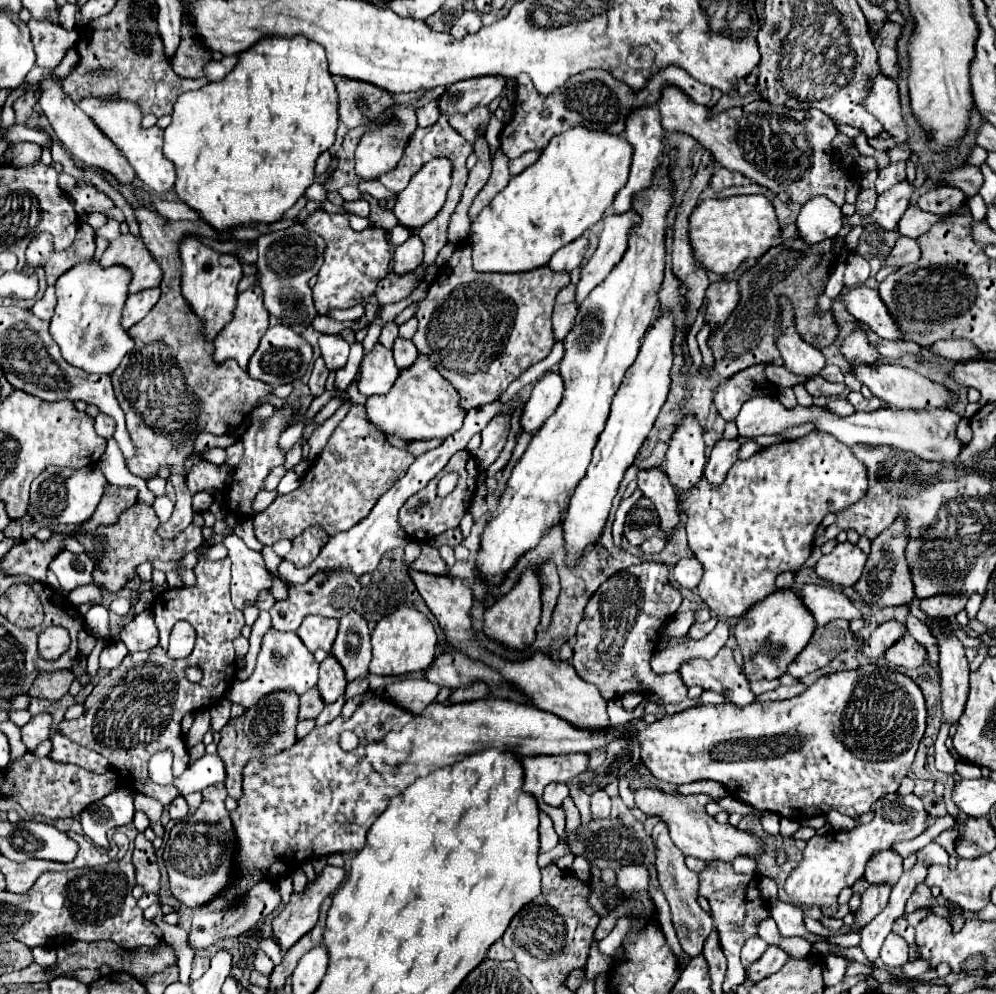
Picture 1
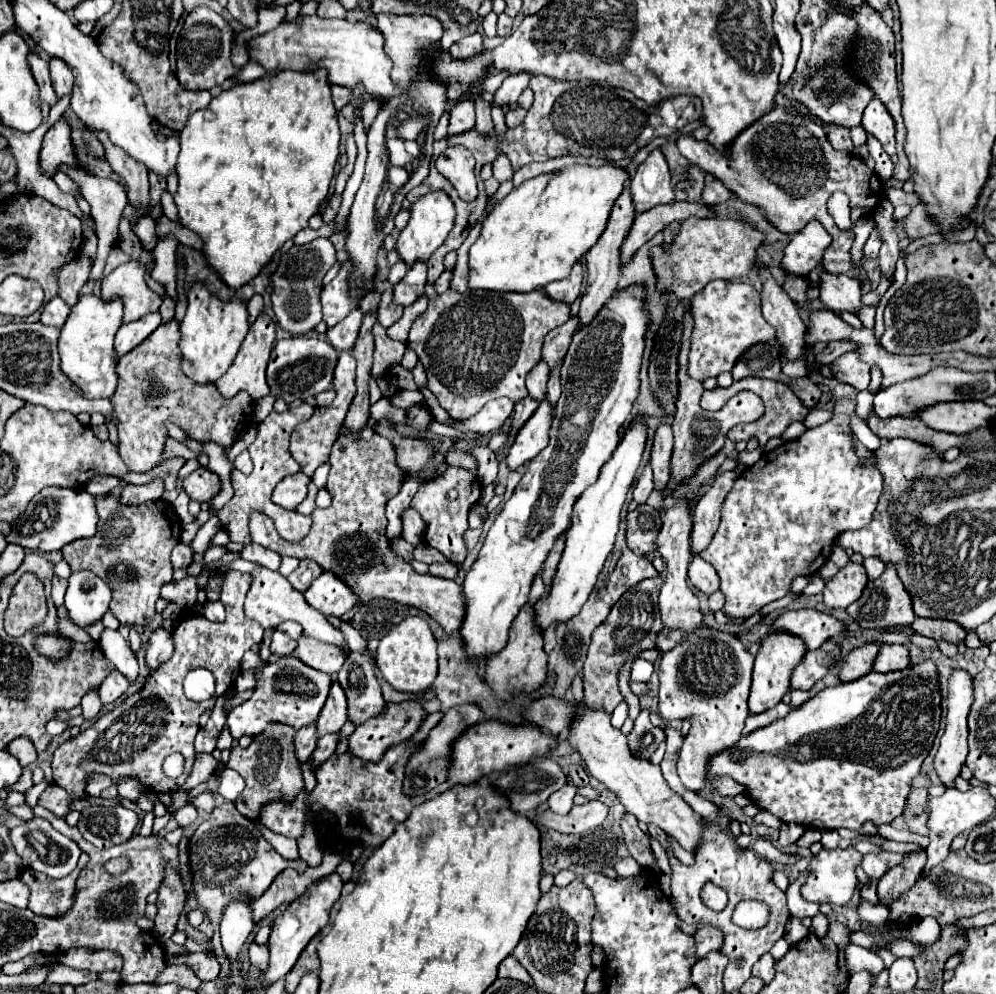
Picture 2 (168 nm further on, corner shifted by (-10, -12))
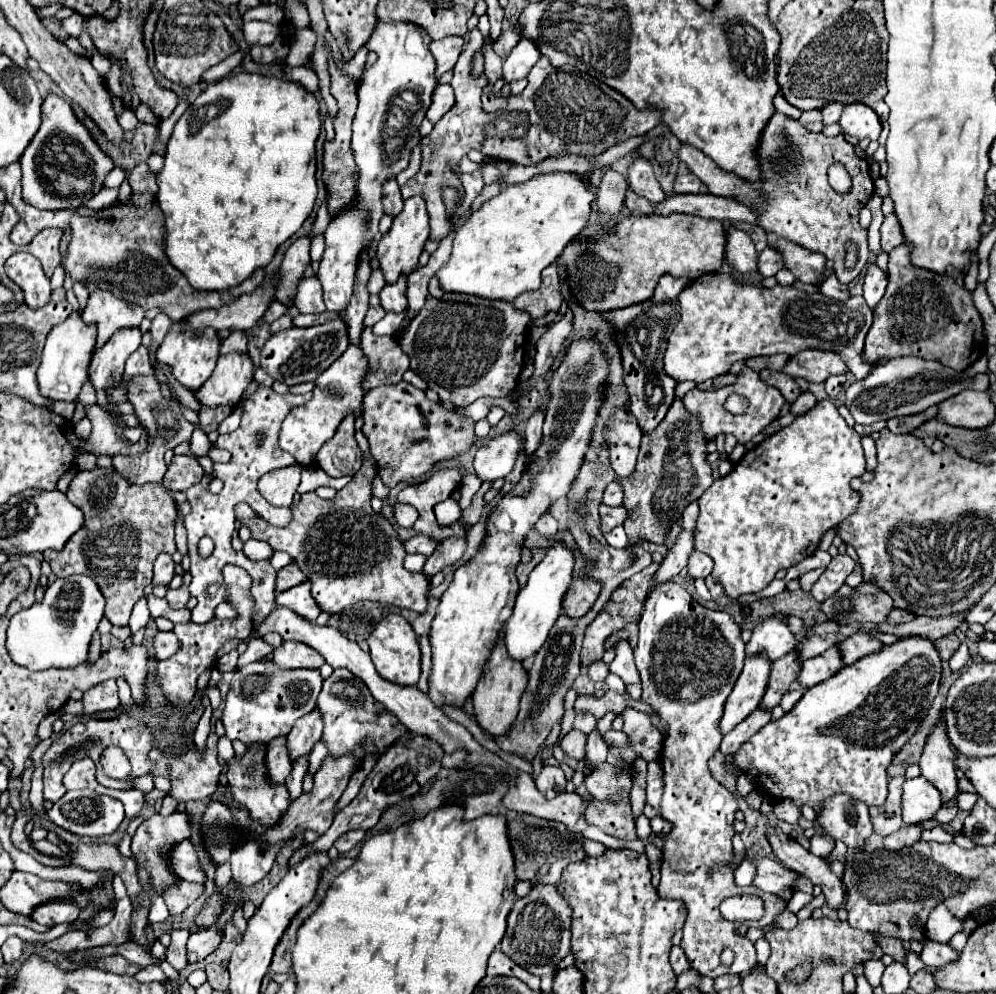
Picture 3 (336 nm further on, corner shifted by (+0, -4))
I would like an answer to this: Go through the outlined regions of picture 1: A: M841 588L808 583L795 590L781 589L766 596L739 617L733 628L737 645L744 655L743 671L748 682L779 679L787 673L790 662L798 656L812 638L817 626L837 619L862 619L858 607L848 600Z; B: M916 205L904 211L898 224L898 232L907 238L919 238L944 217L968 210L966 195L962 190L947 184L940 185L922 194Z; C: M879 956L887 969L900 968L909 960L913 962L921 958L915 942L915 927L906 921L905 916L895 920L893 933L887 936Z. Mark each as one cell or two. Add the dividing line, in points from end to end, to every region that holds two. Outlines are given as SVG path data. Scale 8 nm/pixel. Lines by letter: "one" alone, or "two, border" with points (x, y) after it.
A: two, border (796, 590), (798, 598), (811, 614), (816, 627)
B: two, border (966, 203), (942, 214), (934, 214), (922, 210), (916, 205)
C: two, border (892, 933), (899, 935), (906, 942), (908, 960)

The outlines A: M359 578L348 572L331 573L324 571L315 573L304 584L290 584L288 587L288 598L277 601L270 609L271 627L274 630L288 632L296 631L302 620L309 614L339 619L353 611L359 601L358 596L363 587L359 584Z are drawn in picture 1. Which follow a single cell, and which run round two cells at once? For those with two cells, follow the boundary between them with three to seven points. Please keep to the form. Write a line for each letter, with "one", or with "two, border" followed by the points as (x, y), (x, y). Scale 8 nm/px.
A: one

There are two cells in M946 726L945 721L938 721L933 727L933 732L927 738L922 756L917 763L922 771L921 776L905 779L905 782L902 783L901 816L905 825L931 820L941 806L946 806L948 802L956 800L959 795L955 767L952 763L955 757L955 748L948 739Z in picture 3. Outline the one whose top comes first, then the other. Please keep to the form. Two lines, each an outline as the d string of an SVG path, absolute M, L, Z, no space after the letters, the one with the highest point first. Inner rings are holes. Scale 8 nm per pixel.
M943 720L935 724L917 763L922 771L921 776L924 776L940 792L942 807L956 800L959 795L955 767L952 763L955 748L948 739L946 726Z
M924 776L905 779L901 791L901 816L905 825L931 820L941 808L940 792Z

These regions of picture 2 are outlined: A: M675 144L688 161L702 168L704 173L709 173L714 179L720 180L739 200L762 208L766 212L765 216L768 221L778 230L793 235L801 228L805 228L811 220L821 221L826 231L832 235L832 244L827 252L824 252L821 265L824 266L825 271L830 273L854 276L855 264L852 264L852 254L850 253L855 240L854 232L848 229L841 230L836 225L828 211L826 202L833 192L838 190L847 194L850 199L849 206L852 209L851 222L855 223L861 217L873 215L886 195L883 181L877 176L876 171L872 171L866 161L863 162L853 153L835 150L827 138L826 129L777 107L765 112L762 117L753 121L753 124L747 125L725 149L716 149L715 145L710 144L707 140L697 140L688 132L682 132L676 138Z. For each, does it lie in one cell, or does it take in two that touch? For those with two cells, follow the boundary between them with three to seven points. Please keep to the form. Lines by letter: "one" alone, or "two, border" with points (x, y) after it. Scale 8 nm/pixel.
A: one

